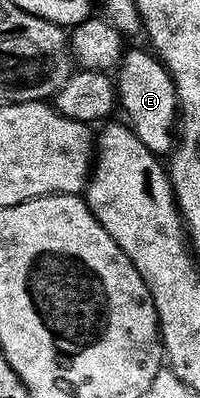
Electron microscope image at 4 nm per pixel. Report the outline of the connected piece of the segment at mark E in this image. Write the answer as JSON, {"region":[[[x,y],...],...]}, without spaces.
{"region":[[[127,48],[116,66],[118,105],[126,112],[125,120],[130,130],[140,139],[140,143],[144,143],[148,151],[166,155],[176,144],[178,96],[174,80],[170,78],[170,72],[166,70],[165,65],[153,52],[143,49]]]}

